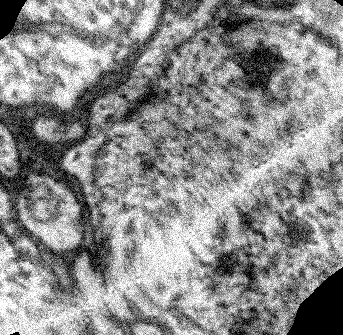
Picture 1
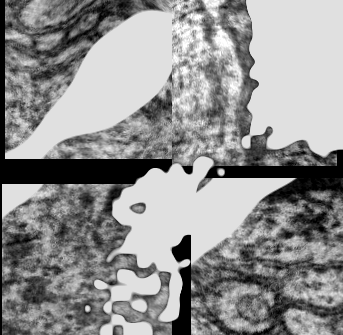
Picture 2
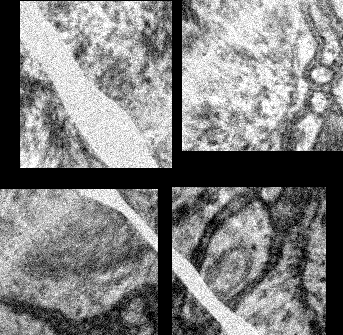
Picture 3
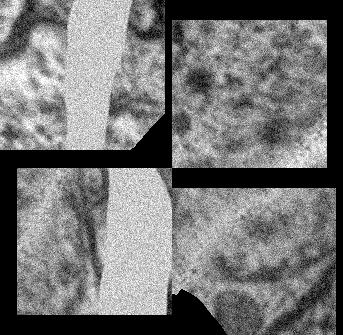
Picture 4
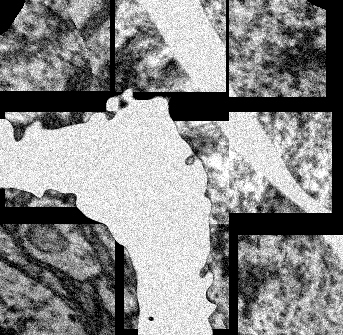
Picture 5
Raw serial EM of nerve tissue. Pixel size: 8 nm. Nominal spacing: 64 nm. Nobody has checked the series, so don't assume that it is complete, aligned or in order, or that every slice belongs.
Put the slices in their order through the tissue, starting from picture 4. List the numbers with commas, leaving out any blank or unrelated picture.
4, 2, 1, 5, 3

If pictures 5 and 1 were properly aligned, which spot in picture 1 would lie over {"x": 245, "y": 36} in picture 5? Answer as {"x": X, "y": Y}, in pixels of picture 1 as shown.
{"x": 243, "y": 83}

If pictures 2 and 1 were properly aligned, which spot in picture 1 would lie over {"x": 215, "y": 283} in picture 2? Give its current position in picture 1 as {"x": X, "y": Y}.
{"x": 63, "y": 262}

